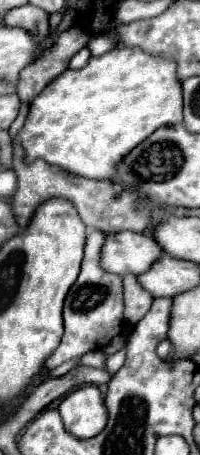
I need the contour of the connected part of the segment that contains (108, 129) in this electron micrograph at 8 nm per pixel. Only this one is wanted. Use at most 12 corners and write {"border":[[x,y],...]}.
{"border":[[116,46],[32,102],[26,160],[108,180],[182,122],[176,62]]}

